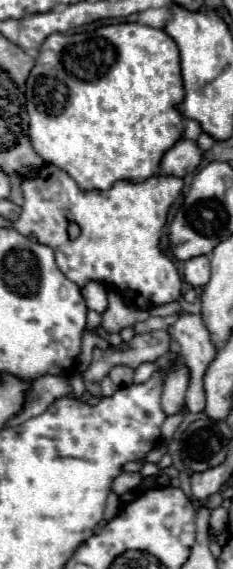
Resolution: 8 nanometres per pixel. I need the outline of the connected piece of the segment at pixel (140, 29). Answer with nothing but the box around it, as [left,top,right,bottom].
[26,24,184,192]

